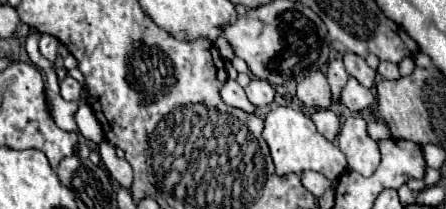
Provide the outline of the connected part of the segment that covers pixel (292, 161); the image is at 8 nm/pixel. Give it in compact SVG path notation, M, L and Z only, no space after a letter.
M273 108L265 118L265 128L263 128L263 138L271 150L271 158L273 158L273 164L275 164L275 172L279 176L285 176L285 174L301 174L305 170L313 170L313 172L321 172L323 176L335 180L339 178L343 172L345 172L345 156L343 152L329 140L325 140L313 120L309 116L305 116L303 112L299 110L293 110L293 108Z

